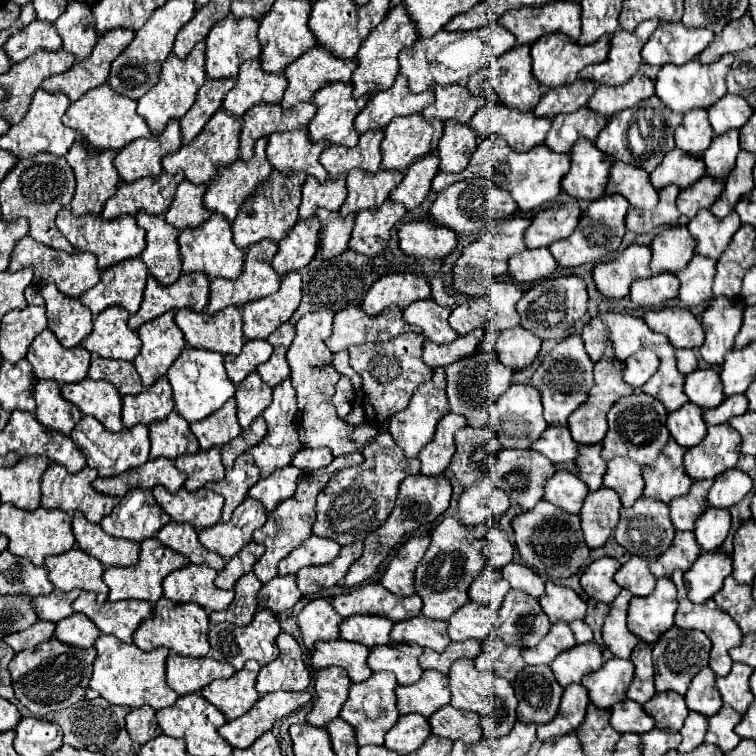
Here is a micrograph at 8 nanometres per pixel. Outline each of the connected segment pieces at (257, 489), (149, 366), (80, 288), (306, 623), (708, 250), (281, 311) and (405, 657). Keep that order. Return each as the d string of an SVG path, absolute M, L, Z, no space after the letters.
M289 465L287 469L277 469L271 477L265 477L257 485L253 485L249 489L249 497L261 501L263 507L267 509L267 513L273 513L273 509L279 503L293 497L299 475L301 475L301 471L295 469L293 465Z
M167 311L161 317L139 327L139 339L143 341L141 353L133 365L143 381L143 387L151 387L161 375L167 373L171 363L185 349L185 339L173 321L175 313Z
M25 235L13 255L11 255L11 263L9 263L9 271L19 271L23 267L33 267L33 285L37 283L37 289L55 283L57 289L61 293L65 293L67 297L81 297L87 289L91 289L93 285L99 283L99 269L97 269L97 261L95 255L91 253L65 253L65 251L55 251L51 247L45 247L43 243L37 243L33 237Z
M313 599L299 613L299 627L303 643L309 651L317 641L333 641L339 637L339 623L343 617L333 609L329 599Z
M705 209L687 223L691 237L697 241L695 253L713 259L721 257L721 253L727 249L733 233L739 227L741 221L737 213L731 213L731 217L725 217L723 221L715 221L715 217L711 217L711 213Z
M297 271L283 275L279 291L259 301L243 305L243 333L247 339L267 339L301 303L301 277Z
M379 645L373 647L369 653L369 667L373 673L379 671L391 671L397 677L399 685L411 685L419 681L423 669L419 667L417 659L423 653L423 647L419 645Z

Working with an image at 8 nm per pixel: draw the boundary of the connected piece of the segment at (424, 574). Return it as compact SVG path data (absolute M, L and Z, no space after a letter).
M445 517L431 533L431 543L421 559L415 573L415 591L423 599L423 615L429 619L447 621L461 605L469 601L469 585L479 577L487 565L481 553L481 539L477 535L487 535L487 525L475 525L475 529L465 529L455 521L455 517Z

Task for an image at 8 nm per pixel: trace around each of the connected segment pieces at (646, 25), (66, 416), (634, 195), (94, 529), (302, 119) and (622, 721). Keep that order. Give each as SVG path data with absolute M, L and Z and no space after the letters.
M643 21L635 33L623 33L621 29L611 37L611 49L607 61L591 65L581 71L581 79L597 85L623 85L641 65L641 49L657 29L659 21Z
M37 381L33 397L37 403L35 417L47 429L55 429L63 435L69 435L79 423L81 411L61 397L59 385L55 381Z
M615 161L611 167L607 193L623 195L635 209L653 209L659 201L657 191L649 183L649 173L643 173L641 169L623 165L619 161Z
M79 511L73 513L71 527L77 547L89 553L91 557L99 559L107 567L113 565L129 567L135 563L135 559L139 559L139 543L129 539L115 539L107 535L99 525L89 523Z
M313 103L297 105L297 109L283 111L279 105L255 105L243 115L243 127L241 127L241 147L239 157L243 161L249 161L253 155L253 145L261 137L269 137L277 131L295 131L295 129L307 129L311 117L315 115Z
M629 699L611 707L611 725L619 733L649 733L655 727L655 721L643 711L639 703Z

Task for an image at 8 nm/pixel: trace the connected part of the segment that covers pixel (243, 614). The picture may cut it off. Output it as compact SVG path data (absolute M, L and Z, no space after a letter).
M253 573L243 575L233 587L235 599L229 605L229 609L211 613L209 623L217 625L221 621L229 621L235 625L247 625L257 611L257 591L259 589L261 589L261 581Z

